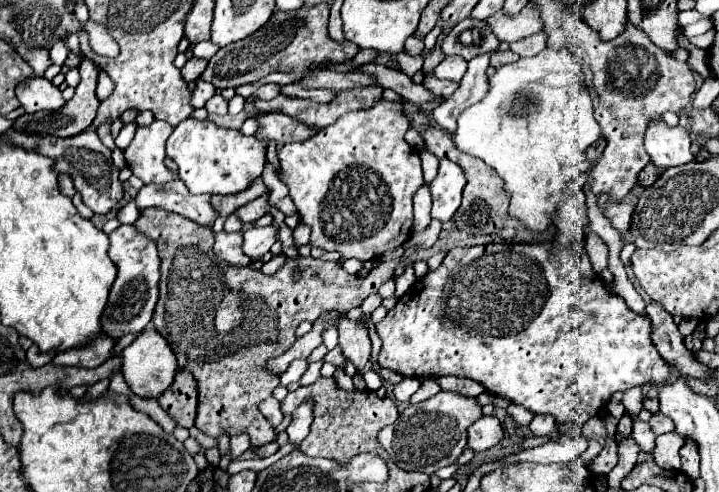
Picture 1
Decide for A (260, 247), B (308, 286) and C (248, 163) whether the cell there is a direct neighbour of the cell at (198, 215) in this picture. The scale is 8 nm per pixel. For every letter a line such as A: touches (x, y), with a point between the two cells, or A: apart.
A: apart
B: touches (178, 215)
C: touches (188, 188)

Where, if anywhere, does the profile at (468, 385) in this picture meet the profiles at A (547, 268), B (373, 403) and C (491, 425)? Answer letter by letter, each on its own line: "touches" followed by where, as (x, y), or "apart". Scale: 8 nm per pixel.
A: touches (466, 377)
B: apart
C: apart

